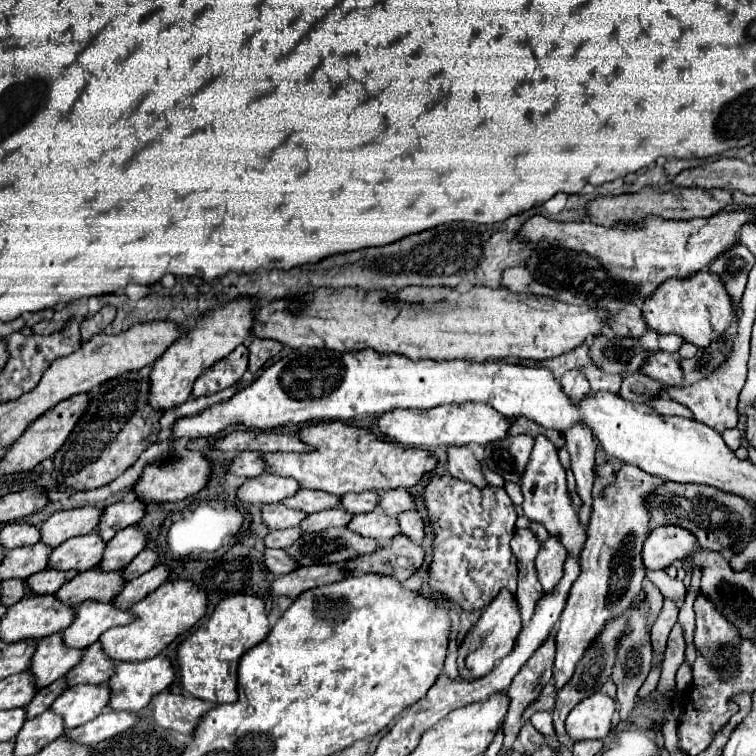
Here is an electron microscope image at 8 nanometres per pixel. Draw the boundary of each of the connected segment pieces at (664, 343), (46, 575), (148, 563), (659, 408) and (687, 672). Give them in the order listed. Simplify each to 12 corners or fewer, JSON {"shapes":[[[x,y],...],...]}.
{"shapes":[[[659,336],[659,348],[677,352],[685,340],[673,336]],[[43,570],[27,578],[37,594],[55,594],[77,572]],[[143,550],[129,566],[123,568],[127,580],[149,572],[159,554]],[[653,398],[649,406],[663,416],[693,418],[689,408],[667,398]],[[684,662],[677,671],[677,690],[691,686],[691,668]]]}

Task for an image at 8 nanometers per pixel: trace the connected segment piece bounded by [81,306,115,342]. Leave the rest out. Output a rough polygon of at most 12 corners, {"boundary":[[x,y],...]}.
{"boundary":[[103,306],[83,320],[81,340],[101,334],[115,318],[113,306]]}

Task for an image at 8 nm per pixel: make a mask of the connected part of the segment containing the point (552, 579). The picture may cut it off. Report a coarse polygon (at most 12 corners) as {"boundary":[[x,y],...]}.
{"boundary":[[555,536],[541,544],[535,564],[543,592],[563,578],[563,548]]}

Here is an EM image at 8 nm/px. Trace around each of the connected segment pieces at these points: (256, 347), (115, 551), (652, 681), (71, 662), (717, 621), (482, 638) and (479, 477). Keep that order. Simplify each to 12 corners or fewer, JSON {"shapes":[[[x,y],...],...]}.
{"shapes":[[[251,340],[249,370],[257,370],[281,352],[273,340]],[[139,526],[119,530],[99,568],[121,570],[147,544]],[[653,670],[641,686],[637,698],[645,700],[657,690],[659,672]],[[61,634],[39,640],[29,670],[39,688],[63,678],[83,650],[65,646]],[[705,594],[695,598],[695,646],[715,650],[739,644],[737,628]],[[509,590],[483,610],[459,648],[459,676],[491,672],[511,652],[521,614]],[[449,448],[451,476],[487,488],[481,462],[469,448]]]}

